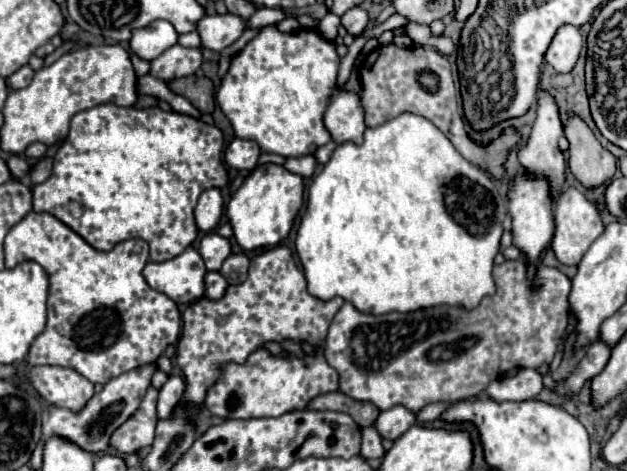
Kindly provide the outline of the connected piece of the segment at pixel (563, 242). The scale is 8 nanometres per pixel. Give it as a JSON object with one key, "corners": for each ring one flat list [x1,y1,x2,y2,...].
{"corners":[[567,188,565,192,555,200,555,236,551,240,551,248,555,252,555,256,559,258,559,262,575,266,581,262,583,254,587,252,587,248,595,242,595,238,599,238,599,234,603,234,603,222,601,216,597,212,597,206,593,202,589,202,577,188]]}

